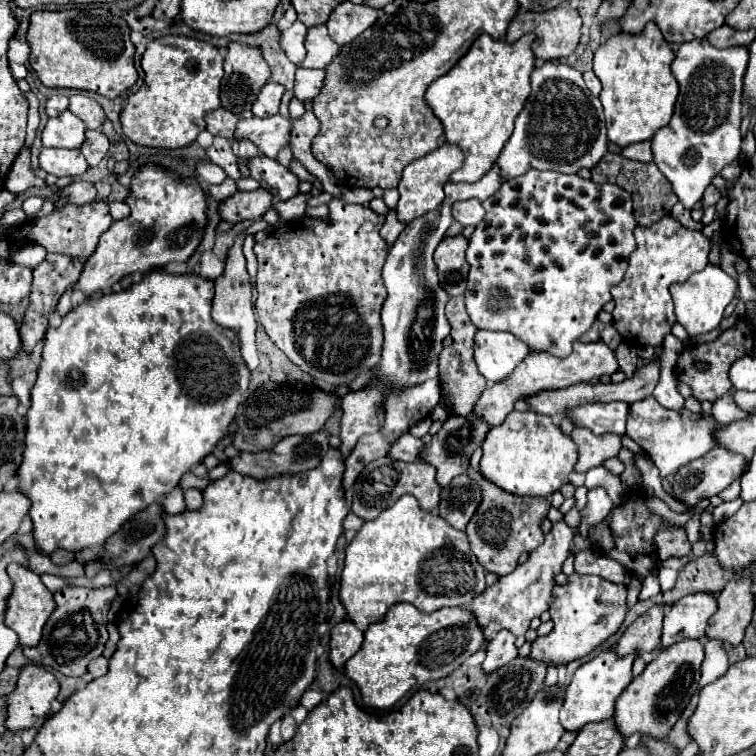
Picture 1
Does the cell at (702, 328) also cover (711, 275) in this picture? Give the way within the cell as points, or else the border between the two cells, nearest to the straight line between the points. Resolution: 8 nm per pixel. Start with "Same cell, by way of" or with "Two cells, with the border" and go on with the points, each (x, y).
Same cell, by way of (705, 328), (702, 280)

